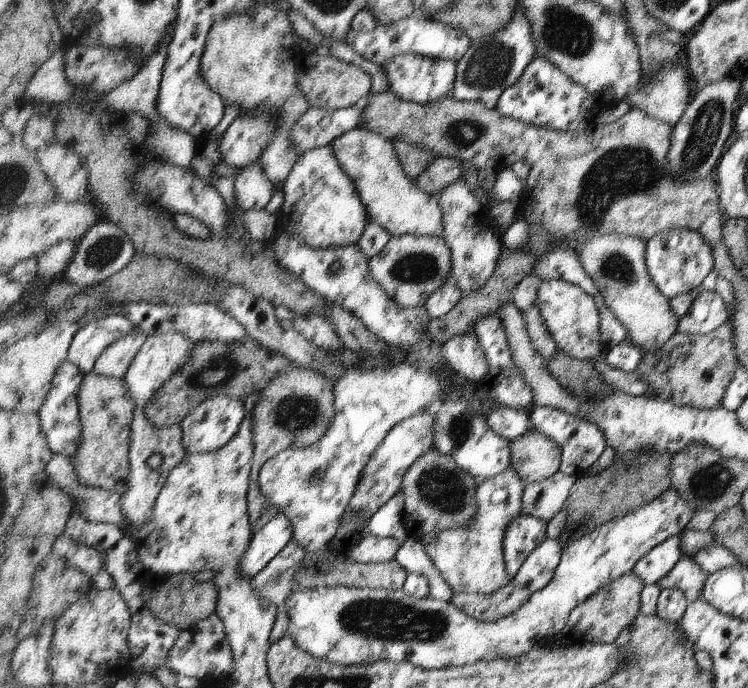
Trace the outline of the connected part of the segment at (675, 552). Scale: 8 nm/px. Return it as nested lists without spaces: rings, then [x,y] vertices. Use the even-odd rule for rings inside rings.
[[[674,535],[642,556],[634,565],[633,571],[646,585],[653,585],[667,575],[682,556],[681,536]]]

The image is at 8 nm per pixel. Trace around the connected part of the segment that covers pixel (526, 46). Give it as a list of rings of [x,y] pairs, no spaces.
[[[517,4],[512,22],[492,35],[472,40],[467,51],[456,61],[457,78],[450,95],[459,101],[480,101],[486,105],[495,105],[501,95],[524,74],[525,68],[536,56],[536,50],[533,25],[523,8]]]

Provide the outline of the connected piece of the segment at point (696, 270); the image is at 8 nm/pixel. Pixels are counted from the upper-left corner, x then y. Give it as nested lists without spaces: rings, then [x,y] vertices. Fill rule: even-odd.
[[[676,228],[662,231],[653,235],[647,243],[645,263],[648,265],[649,275],[669,300],[698,288],[702,280],[712,272],[712,264],[715,264],[712,246],[697,230]]]

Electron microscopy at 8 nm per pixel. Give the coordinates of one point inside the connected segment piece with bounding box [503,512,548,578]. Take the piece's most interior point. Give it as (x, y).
(525, 533)

